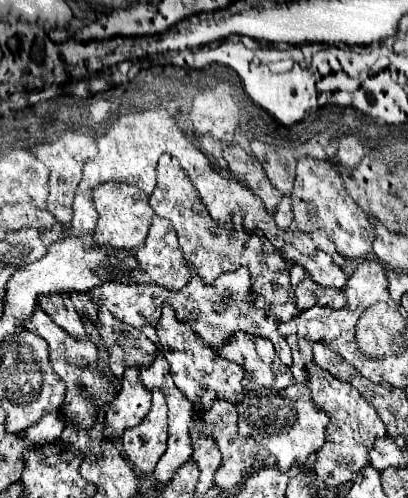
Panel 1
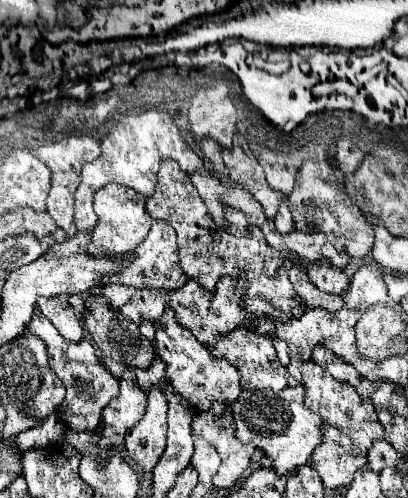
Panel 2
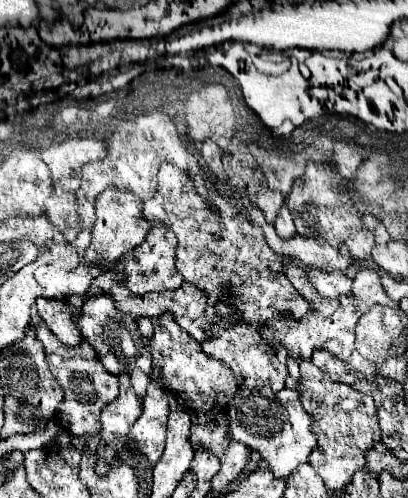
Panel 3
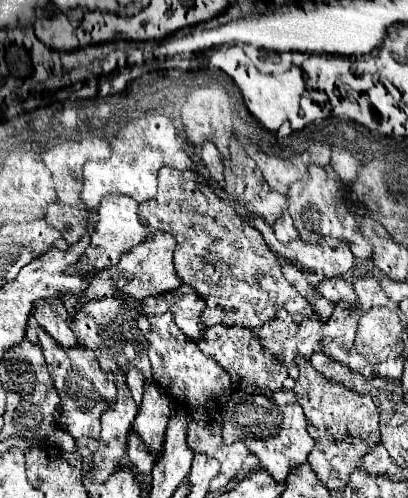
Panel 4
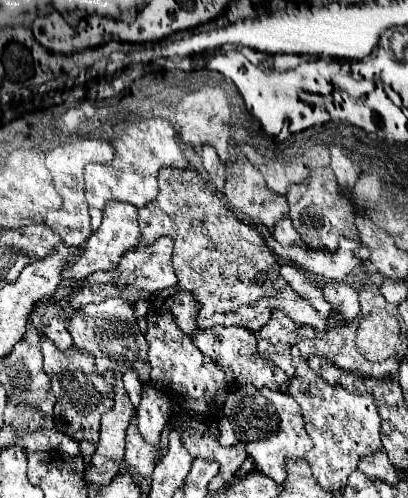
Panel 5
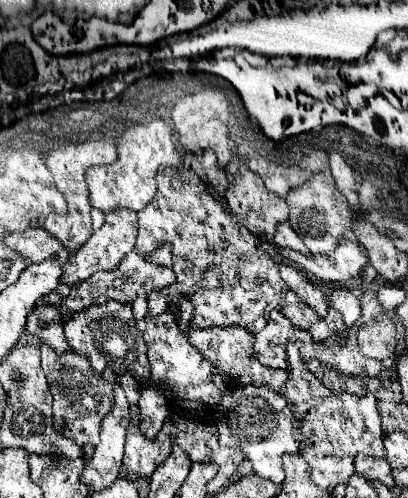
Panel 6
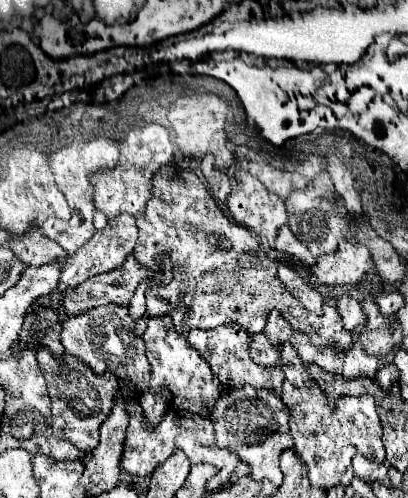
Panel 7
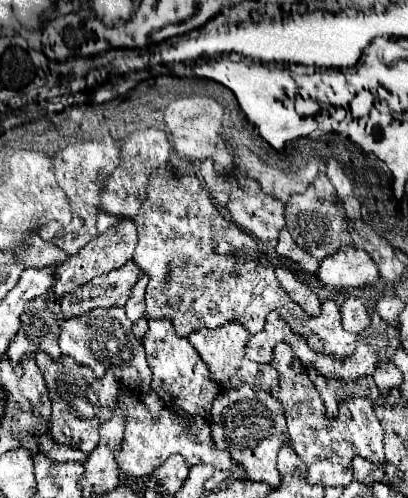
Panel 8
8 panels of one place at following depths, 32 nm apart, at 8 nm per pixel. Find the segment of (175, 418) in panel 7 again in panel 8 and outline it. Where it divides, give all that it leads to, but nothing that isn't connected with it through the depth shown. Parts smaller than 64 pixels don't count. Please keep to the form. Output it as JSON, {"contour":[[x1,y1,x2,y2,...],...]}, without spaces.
{"contour":[[120,392,118,396,120,408,124,408,124,414,128,416,122,448,116,456,120,470,128,476,148,476,152,474,164,460,172,454,182,454,190,466,196,464,212,464,216,470,222,470,222,480,228,480,234,470,234,460,230,452,218,450,212,440,210,432,210,420,202,416,192,416,184,410,170,410,166,408,162,414,162,420,152,420,148,416,148,410,144,408,142,400,130,392]]}

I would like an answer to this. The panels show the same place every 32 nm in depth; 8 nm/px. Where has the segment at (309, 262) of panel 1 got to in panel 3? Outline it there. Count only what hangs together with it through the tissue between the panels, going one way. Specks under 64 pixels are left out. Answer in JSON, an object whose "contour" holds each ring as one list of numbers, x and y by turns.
{"contour":[[318,270,310,272,312,274,312,284,322,296,332,296,340,298,340,294,350,294,352,288,352,278,348,278,342,272,328,272,328,270]]}

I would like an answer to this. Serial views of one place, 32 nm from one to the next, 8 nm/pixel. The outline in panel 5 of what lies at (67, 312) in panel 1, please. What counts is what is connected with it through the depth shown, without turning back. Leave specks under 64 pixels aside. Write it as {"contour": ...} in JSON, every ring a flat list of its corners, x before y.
{"contour":[[54,300,38,302,36,306,38,308,34,308,34,312,30,314,34,326,44,332,44,336,48,336,60,350,68,350,72,346,72,336,66,326,68,314,64,312,64,308]]}

